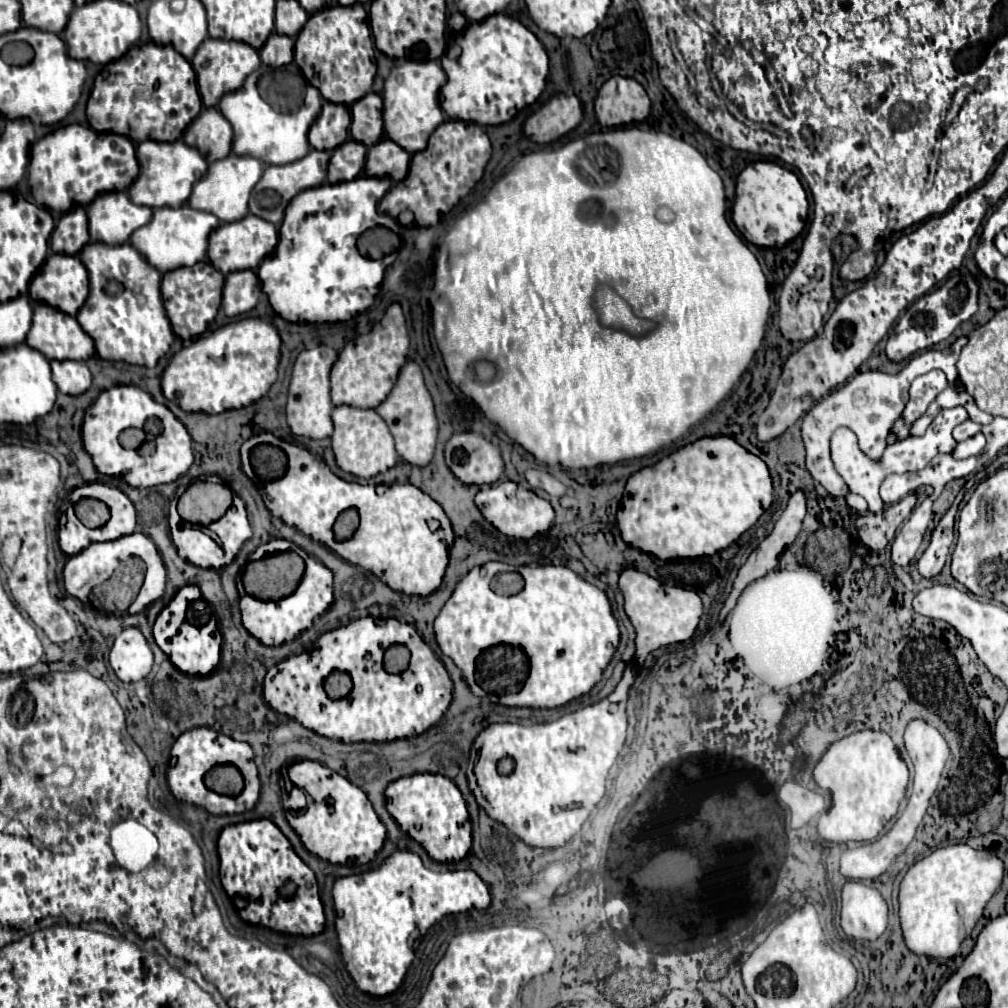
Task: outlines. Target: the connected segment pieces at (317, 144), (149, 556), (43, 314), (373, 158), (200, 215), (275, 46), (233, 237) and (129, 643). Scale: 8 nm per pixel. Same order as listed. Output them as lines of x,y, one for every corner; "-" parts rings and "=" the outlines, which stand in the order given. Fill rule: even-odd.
323,103
319,117
313,121
309,129
309,143
313,149
333,151
349,137
351,113
345,105
339,103
=
131,533
127,537
119,537
119,541
107,541
107,543
95,543
95,545
89,545
87,549
83,549
83,553
75,555
75,557
69,557
69,561
65,563
65,571
63,571
63,579
65,579
65,589
75,595
77,599
81,599
83,603
89,601
89,591
101,581
101,577
111,577
117,563
125,557
141,557
147,565
147,573
149,573
149,595
141,595
141,601
133,601
133,605
129,607
129,613
139,613
143,611
147,605
151,605
153,601
157,601
161,595
163,595
163,589
165,589
165,579
167,579
167,573
165,573
165,565
163,565
163,559
155,547
155,543
143,535
143,533
=
35,303
33,305
33,321
31,321
31,329
27,333
27,345
41,351
47,359
77,359
77,361
85,361
89,357
93,357
95,347
93,347
93,339
81,329
81,325
77,323
75,317
61,313
55,307
49,307
45,303
=
381,139
367,153
365,173
369,177
389,177
391,181
401,181
407,175
411,155
401,149
391,139
=
161,207
153,211
153,219
133,231
131,245
139,249
139,253
159,271
167,273
179,267
191,267
207,257
207,237
219,225
219,219
205,211
195,211
191,207
=
271,33
265,45
259,51
261,61
269,67
283,67
293,61
293,39
279,33
=
247,215
241,221
235,223
221,223
209,237
209,261
223,273
231,273
231,271
239,271
239,269
257,269
259,263
271,255
277,247
279,235
275,225
271,225
269,221
263,221
261,217
255,215
=
127,627
115,639
109,663
121,681
141,681
153,667
153,651
137,627

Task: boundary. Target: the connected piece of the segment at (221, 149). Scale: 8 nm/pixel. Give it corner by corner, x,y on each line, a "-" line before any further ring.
217,107
201,109
199,117
185,129
183,141
195,145
207,163
219,161
231,153
233,129

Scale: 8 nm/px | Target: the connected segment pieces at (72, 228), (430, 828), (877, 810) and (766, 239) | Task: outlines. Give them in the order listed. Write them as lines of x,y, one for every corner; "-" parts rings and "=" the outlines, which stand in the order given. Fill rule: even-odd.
75,207
59,219
55,233
51,237
51,249
55,253
77,255
87,241
89,241
87,213
83,207
=
415,773
393,781
387,787
385,795
387,811
393,815
393,819
403,831
407,831
415,841
419,841
425,847
433,861
459,861
469,853
471,821
465,799
451,779
435,773
=
857,731
833,743
813,771
819,787
831,791
831,809
819,817
817,833
833,843
871,841
897,813
907,793
909,769
891,737
883,731
=
773,161
747,165
737,177
733,221
741,235
757,247
783,247
793,241
807,223
807,193
797,175

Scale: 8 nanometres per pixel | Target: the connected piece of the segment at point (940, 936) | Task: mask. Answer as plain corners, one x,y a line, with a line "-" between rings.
963,843
941,847
931,855
919,859
915,865
911,865
899,887
899,919
903,939
909,951
913,951
915,955
927,955
937,959
953,957
959,951
961,941
973,931
975,923
983,915
983,907
999,889
1001,879
1003,879
1003,861
995,853
977,851

